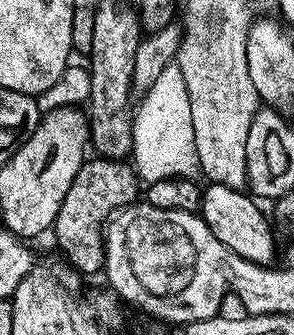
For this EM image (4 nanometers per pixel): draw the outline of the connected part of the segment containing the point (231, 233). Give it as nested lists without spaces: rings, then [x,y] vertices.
[[[209,182],[207,186],[203,188],[200,197],[199,214],[206,221],[210,233],[218,237],[222,245],[238,253],[238,257],[251,263],[271,264],[271,259],[276,255],[276,239],[272,236],[272,227],[268,224],[267,217],[260,212],[261,204],[243,190],[235,191],[226,185],[213,182]]]

